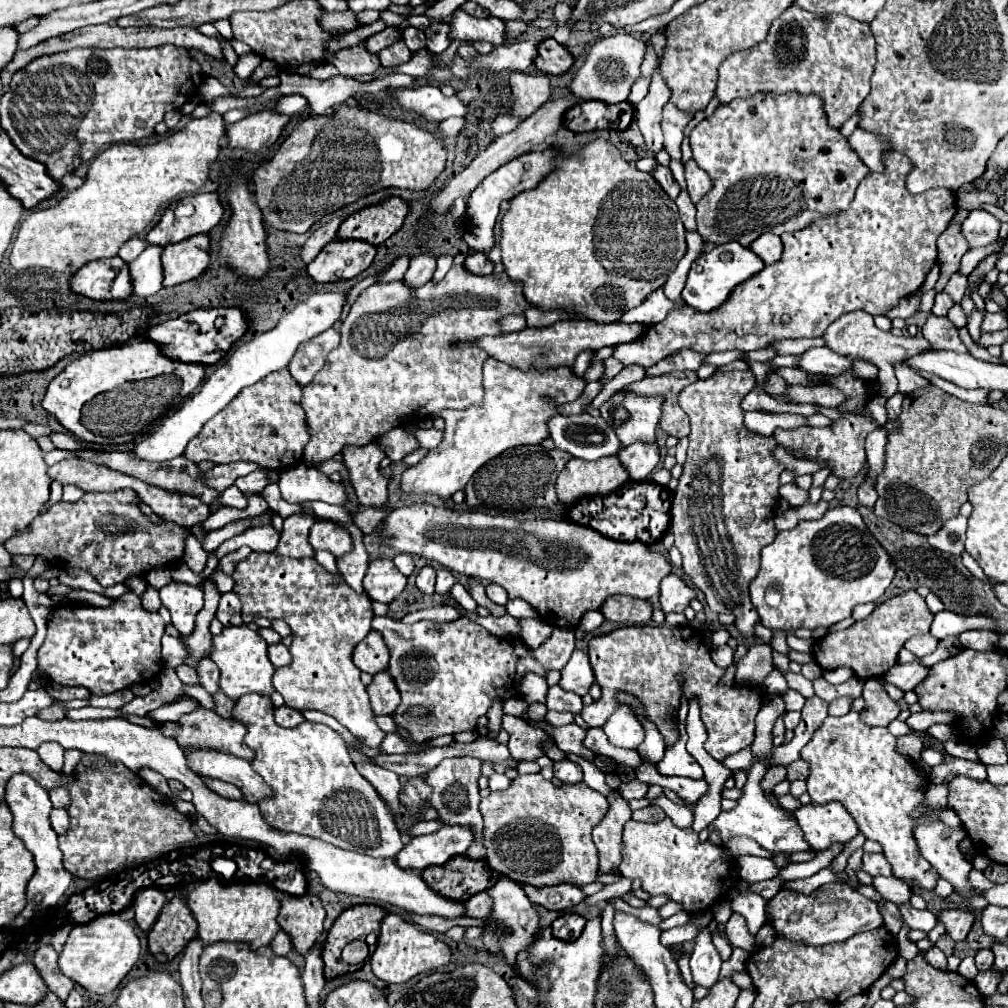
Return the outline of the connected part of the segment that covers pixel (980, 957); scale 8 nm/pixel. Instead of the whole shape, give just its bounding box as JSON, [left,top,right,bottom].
[975,949,993,971]

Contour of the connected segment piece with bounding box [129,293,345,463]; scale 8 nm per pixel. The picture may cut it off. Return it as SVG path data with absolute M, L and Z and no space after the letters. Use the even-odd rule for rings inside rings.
M315 293L309 299L305 299L303 303L299 303L291 313L287 313L271 331L255 335L251 341L237 347L227 357L227 361L203 381L203 385L197 393L193 393L173 415L169 415L163 421L163 425L157 427L155 433L151 433L143 441L139 441L133 447L133 451L129 451L131 459L161 463L161 461L169 461L169 459L179 457L185 451L187 443L201 431L201 427L213 415L217 415L221 409L225 409L227 403L231 403L231 399L235 399L243 387L255 385L257 381L261 381L269 373L287 367L291 357L295 355L299 343L303 343L303 341L327 331L329 327L333 327L341 315L343 303L345 303L345 293Z

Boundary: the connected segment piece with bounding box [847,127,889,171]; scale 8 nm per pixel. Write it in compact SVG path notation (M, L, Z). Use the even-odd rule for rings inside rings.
M855 129L853 135L847 139L849 145L853 147L853 151L859 155L859 159L871 169L871 171L883 171L881 165L881 151L889 149L889 145L883 145L883 141L863 129Z

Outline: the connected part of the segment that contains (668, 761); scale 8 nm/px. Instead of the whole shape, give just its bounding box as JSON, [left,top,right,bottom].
[657,697,703,779]

